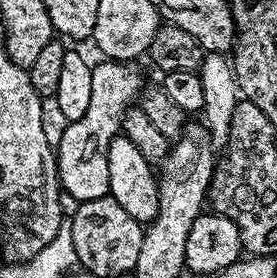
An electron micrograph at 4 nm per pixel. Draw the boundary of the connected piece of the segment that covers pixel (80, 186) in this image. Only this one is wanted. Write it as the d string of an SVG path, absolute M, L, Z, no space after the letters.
M101 61L92 66L92 98L84 117L69 120L64 129L64 137L60 137L60 145L56 149L58 156L58 181L67 196L70 195L78 203L87 203L97 199L105 199L110 193L108 181L108 149L114 139L119 138L122 130L122 119L126 111L135 106L144 83L138 76L137 66L126 61Z

